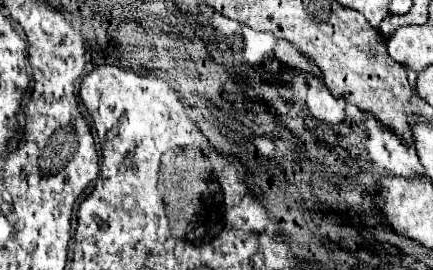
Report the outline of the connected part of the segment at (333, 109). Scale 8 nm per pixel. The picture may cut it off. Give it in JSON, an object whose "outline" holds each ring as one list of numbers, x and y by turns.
{"outline":[[308,78,310,90,306,104,310,108,310,114,326,124,338,124,344,120,344,98,332,96,328,92,328,86,322,82,322,78]]}

